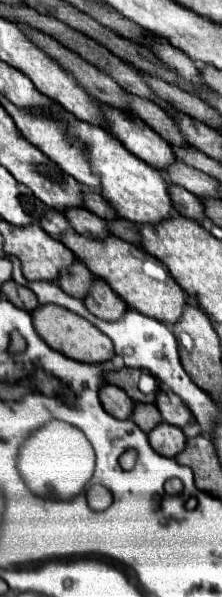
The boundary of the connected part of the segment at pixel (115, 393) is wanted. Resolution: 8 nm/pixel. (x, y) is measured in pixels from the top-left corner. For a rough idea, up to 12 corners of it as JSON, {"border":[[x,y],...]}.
{"border":[[114,384],[100,390],[102,406],[118,420],[130,418],[134,402]]}

